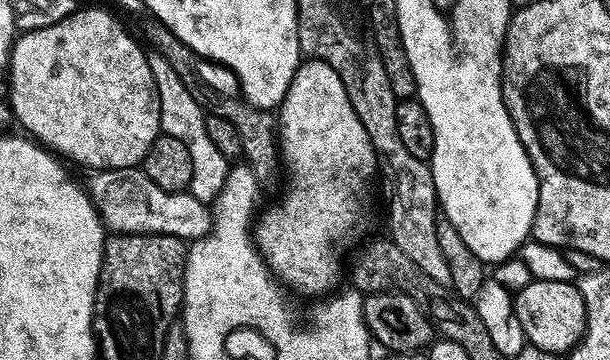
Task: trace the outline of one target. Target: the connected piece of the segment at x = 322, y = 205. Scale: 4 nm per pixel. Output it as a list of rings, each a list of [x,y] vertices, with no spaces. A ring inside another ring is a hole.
[[[307,58],[299,62],[292,77],[292,85],[276,114],[280,163],[284,175],[290,178],[290,188],[283,193],[279,203],[272,204],[266,212],[263,210],[257,216],[252,234],[263,261],[270,268],[270,274],[283,287],[302,297],[322,297],[333,292],[339,286],[338,278],[344,275],[334,243],[350,243],[358,238],[361,240],[361,235],[370,227],[370,182],[378,167],[380,171],[380,156],[360,117],[356,117],[356,109],[352,109],[344,81],[340,81],[336,69],[324,61]]]

